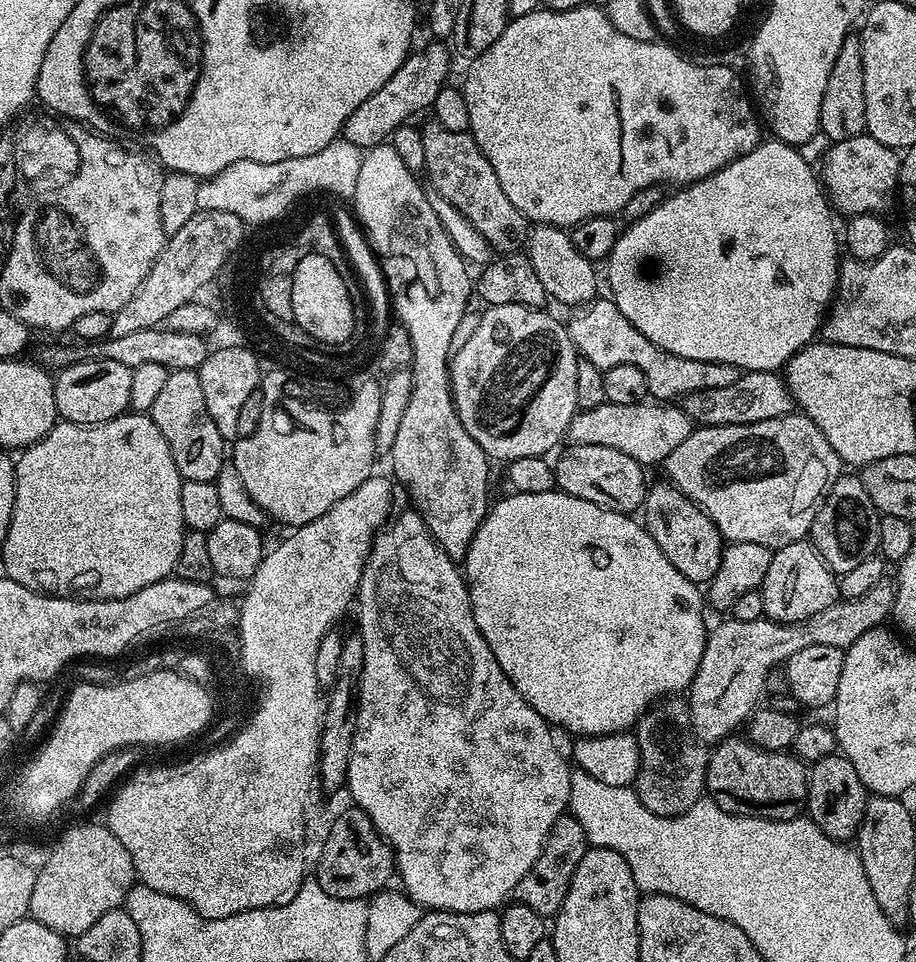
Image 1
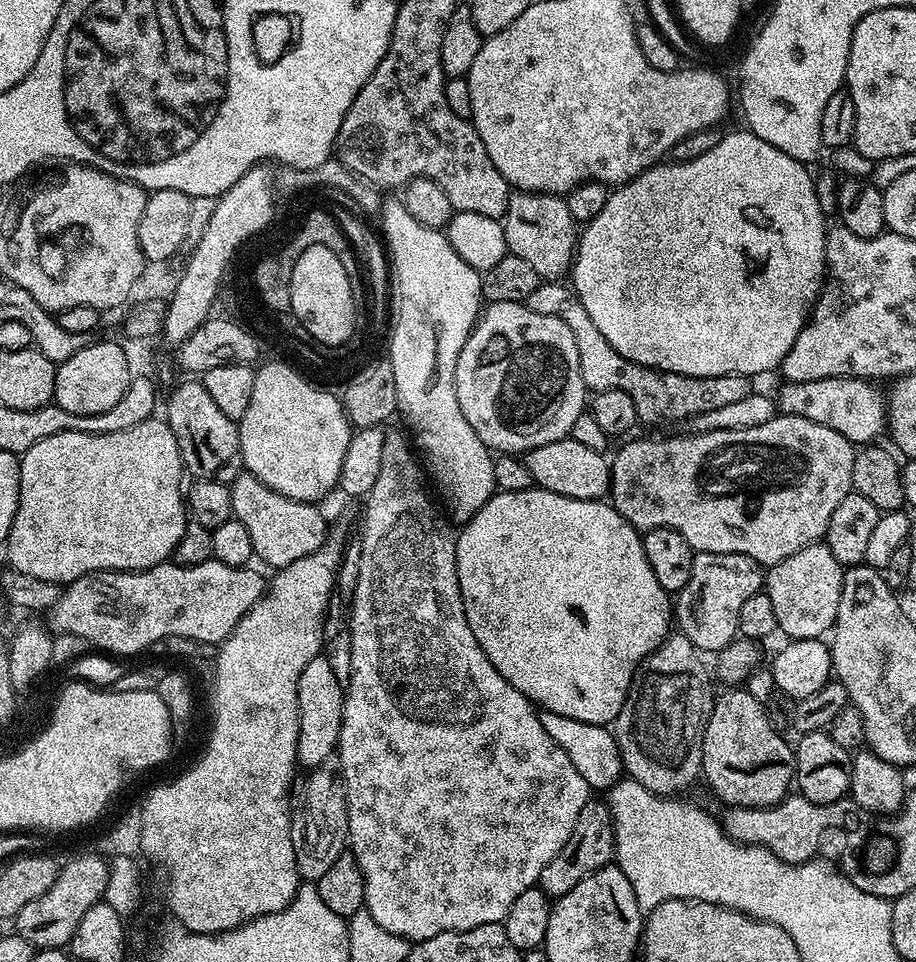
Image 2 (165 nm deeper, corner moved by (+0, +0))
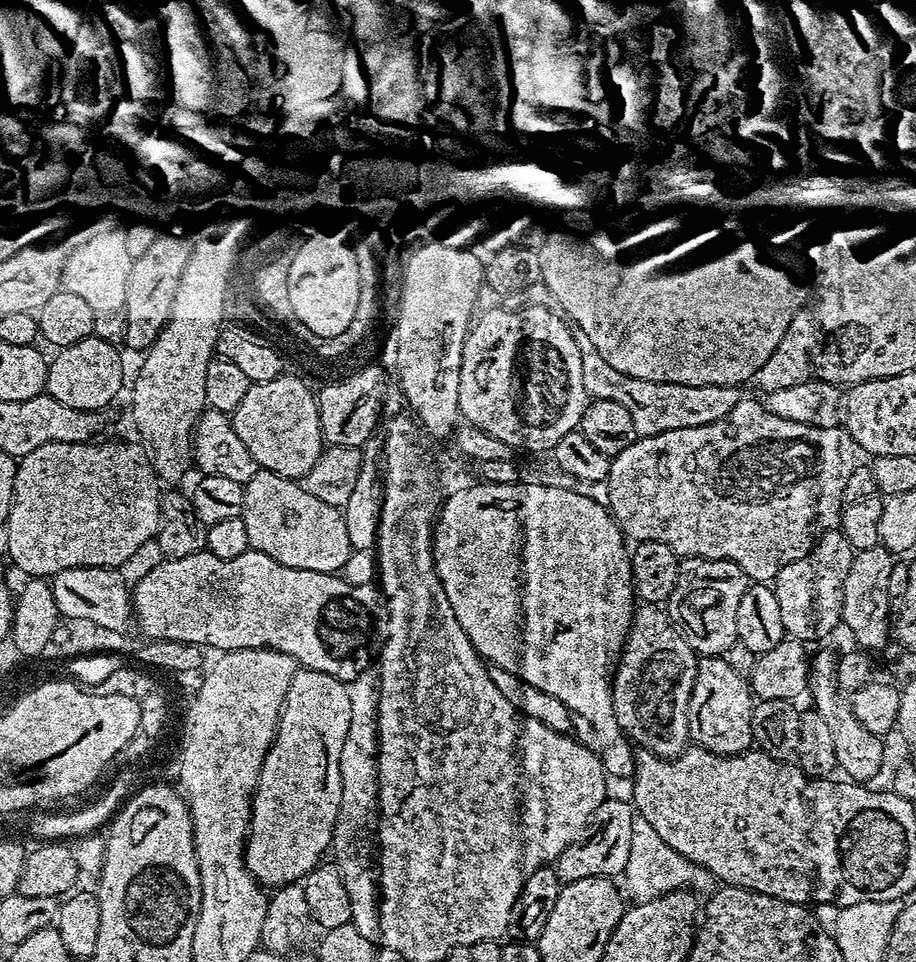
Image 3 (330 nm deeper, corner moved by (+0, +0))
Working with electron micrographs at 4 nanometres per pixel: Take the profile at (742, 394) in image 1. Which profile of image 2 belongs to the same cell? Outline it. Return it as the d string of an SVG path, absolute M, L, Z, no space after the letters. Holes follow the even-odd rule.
M859 376L818 378L814 382L798 382L797 384L784 382L781 383L780 400L778 396L778 408L783 415L806 418L810 422L818 422L822 426L830 426L830 430L838 430L838 434L846 437L853 446L868 446L873 442L879 441L876 439L880 435L885 435L888 422L888 405L885 393L883 391L879 392L872 384L875 383Z

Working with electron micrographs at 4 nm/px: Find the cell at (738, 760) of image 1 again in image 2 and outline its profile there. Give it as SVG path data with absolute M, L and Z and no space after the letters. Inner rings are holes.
M732 686L724 692L715 697L712 701L712 713L710 718L706 722L704 727L704 737L702 738L702 776L708 784L712 787L713 792L722 800L725 800L725 805L728 806L739 806L741 808L771 808L772 805L783 800L785 796L789 795L794 788L794 777L796 774L796 754L791 743L787 744L786 741L780 737L778 729L772 725L772 720L768 717L768 712L763 703L757 698L754 698L753 694L750 694L744 686Z

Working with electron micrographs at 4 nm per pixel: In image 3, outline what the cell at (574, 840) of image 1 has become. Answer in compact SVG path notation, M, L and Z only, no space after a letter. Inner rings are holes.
M605 798L602 806L594 810L592 819L578 834L578 838L574 838L574 842L570 842L570 846L566 846L566 850L562 850L562 854L554 862L561 885L578 882L578 878L619 877L626 862L630 862L630 838L634 834L634 822L637 817L627 799L612 799Z

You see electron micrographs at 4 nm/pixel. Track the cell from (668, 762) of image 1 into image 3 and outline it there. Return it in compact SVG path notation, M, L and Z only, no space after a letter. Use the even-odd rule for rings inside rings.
M641 603L633 611L632 625L612 678L612 713L637 749L664 760L675 760L689 747L688 703L697 663L697 653L663 607Z

